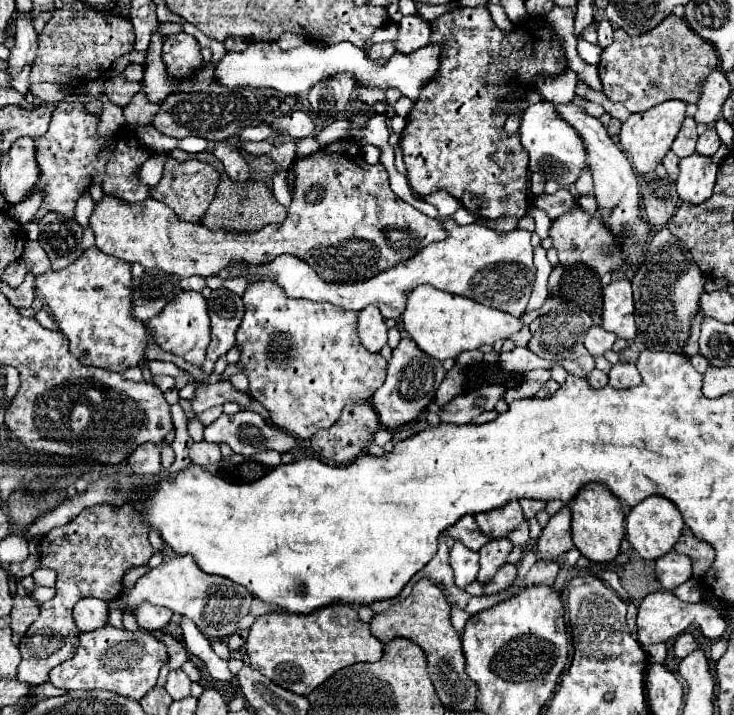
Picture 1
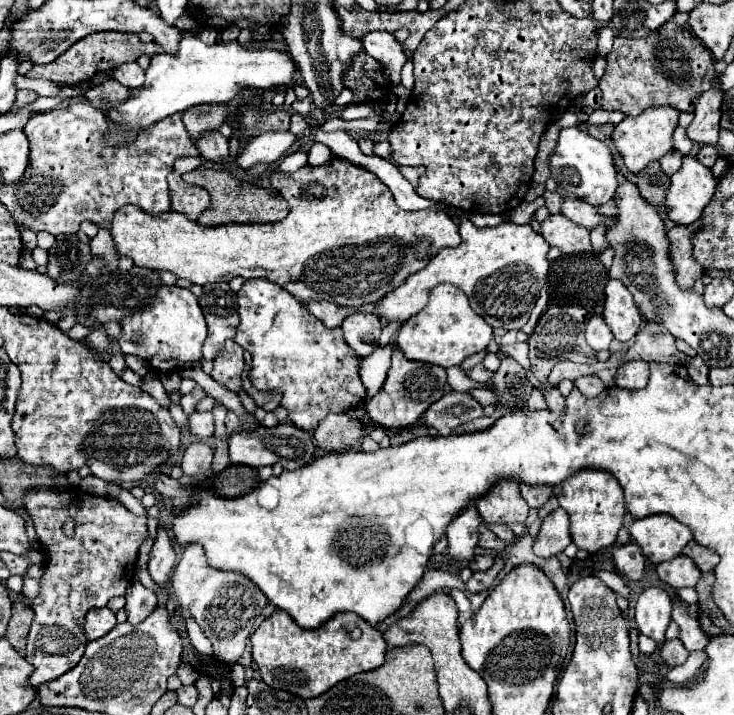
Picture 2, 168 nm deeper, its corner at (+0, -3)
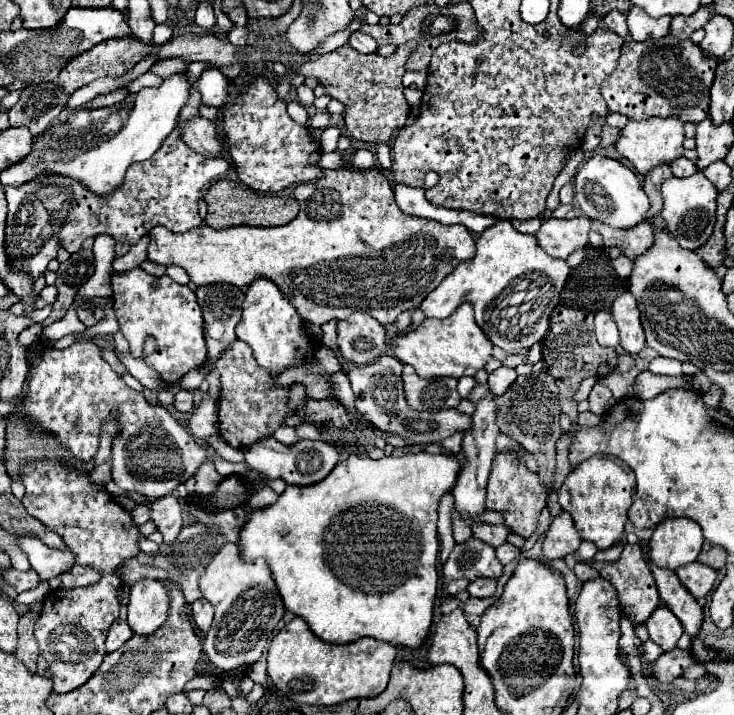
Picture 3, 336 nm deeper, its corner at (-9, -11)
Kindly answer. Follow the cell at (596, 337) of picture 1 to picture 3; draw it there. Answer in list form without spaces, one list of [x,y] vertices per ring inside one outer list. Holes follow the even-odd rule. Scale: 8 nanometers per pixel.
[[[602,309],[594,317],[594,331],[598,337],[598,343],[604,347],[618,347],[618,329],[612,319],[610,309]]]

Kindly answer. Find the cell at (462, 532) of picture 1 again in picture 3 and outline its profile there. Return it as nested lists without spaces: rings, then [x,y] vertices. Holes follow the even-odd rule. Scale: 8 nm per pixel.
[[[504,543],[504,545],[500,545],[500,547],[496,549],[496,557],[498,557],[498,561],[500,561],[502,565],[510,563],[512,559],[516,559],[518,553],[520,553],[520,551],[518,551],[514,545],[510,545],[510,543]]]

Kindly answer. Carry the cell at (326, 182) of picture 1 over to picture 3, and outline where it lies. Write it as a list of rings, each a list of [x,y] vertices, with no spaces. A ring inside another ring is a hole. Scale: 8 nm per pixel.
[[[326,169],[322,179],[296,185],[294,199],[300,203],[300,211],[296,219],[282,227],[256,229],[238,225],[212,229],[208,225],[200,225],[186,233],[172,233],[166,231],[166,227],[154,227],[150,229],[148,245],[150,261],[166,267],[182,267],[196,285],[232,283],[236,287],[244,287],[258,277],[266,277],[280,287],[284,297],[298,313],[302,313],[302,319],[314,325],[322,325],[332,319],[346,319],[346,315],[356,311],[368,313],[382,325],[388,325],[396,321],[398,313],[420,307],[422,299],[426,299],[426,295],[434,291],[460,261],[470,261],[476,255],[474,237],[466,227],[446,227],[432,219],[404,215],[404,211],[394,203],[390,181],[376,169]]]

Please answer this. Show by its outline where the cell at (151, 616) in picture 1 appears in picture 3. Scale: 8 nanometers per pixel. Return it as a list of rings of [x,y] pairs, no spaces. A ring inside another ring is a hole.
[[[142,579],[130,589],[128,625],[136,635],[150,635],[168,619],[168,591],[162,581]]]

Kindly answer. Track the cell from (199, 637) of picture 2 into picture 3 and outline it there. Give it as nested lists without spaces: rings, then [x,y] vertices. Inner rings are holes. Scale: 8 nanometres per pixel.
[[[198,599],[192,603],[192,619],[202,633],[206,633],[210,629],[212,617],[214,617],[214,609],[206,599]]]

